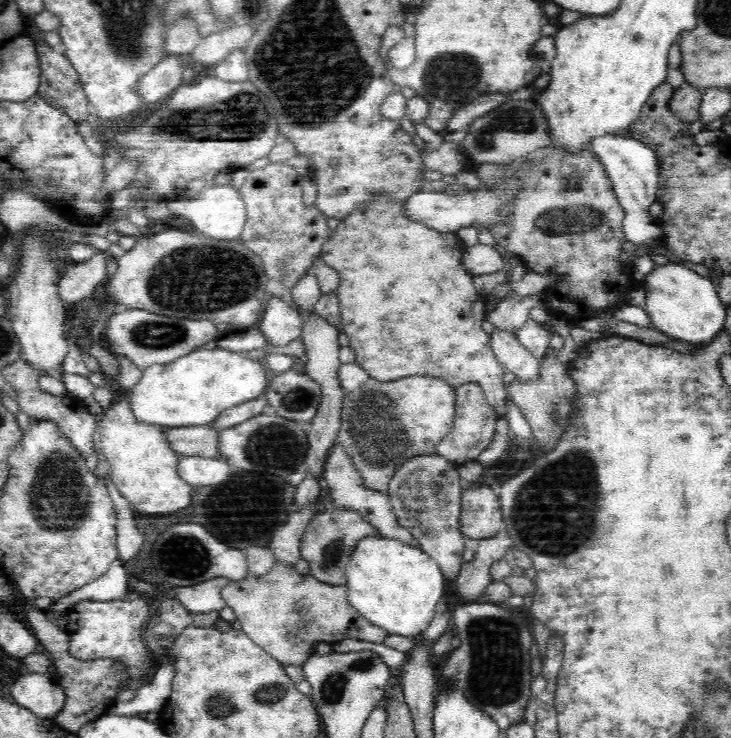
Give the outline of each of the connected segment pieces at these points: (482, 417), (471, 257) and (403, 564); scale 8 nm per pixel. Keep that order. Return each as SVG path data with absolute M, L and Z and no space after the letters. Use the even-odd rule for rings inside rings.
M466 382L454 388L456 399L456 416L454 426L437 446L437 454L446 458L451 463L464 464L476 460L481 452L484 452L494 436L496 411L492 410L486 401L483 388L476 382Z
M476 243L465 248L463 267L472 276L492 274L504 270L504 260L494 247Z
M383 536L362 538L346 566L349 603L375 626L387 630L389 635L417 636L424 632L434 618L436 604L444 596L444 575L441 568L419 546L414 548Z

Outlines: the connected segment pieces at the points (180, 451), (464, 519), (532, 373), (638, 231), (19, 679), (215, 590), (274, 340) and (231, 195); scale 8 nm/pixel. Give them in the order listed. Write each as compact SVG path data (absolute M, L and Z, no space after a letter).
M209 425L164 427L163 435L178 455L202 455L208 458L220 458L221 453L216 445L219 435Z
M474 484L461 495L460 531L475 539L489 539L503 532L503 512L489 486Z
M495 328L491 333L491 346L496 359L508 372L523 380L538 378L543 360L529 354L529 351L517 340L516 334Z
M598 136L593 138L589 150L600 160L610 177L614 192L618 197L625 215L622 221L624 238L634 244L644 243L646 252L630 263L630 278L637 283L653 269L653 262L661 257L656 257L652 250L661 246L660 226L653 224L653 218L648 213L648 207L655 199L656 187L659 187L659 160L655 152L649 146L638 142L634 138L624 138L624 136Z
M19 670L10 688L12 700L40 718L54 719L64 708L66 693L53 674L30 674Z
M216 577L187 587L175 587L175 598L188 609L196 613L220 610L226 606L222 599L222 589L229 583L226 577Z
M272 297L264 308L259 330L272 347L287 346L301 339L303 317L280 297Z
M209 182L195 197L184 196L176 200L166 200L166 202L174 214L182 214L184 218L188 218L189 222L192 222L192 226L206 236L230 241L241 236L247 210L245 210L244 201L241 200L241 194L235 189L234 183L221 185Z

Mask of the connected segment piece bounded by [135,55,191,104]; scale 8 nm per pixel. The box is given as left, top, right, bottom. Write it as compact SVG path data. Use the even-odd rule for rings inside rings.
M168 56L140 77L135 86L137 94L148 104L168 97L172 90L183 83L182 72L190 65L188 56Z

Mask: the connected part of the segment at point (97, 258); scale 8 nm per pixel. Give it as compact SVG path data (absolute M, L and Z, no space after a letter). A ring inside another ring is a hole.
M96 249L92 258L68 267L58 281L60 298L70 304L93 298L96 286L107 280L108 258L106 252Z

